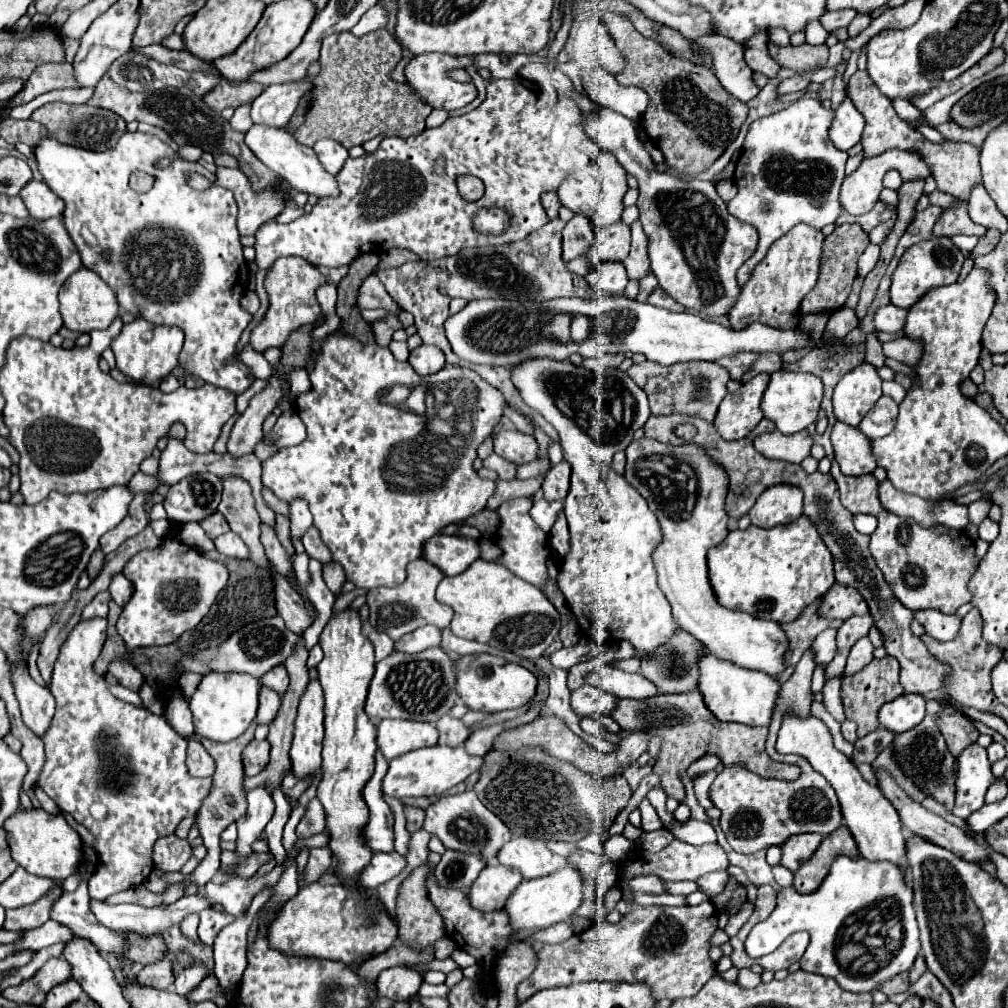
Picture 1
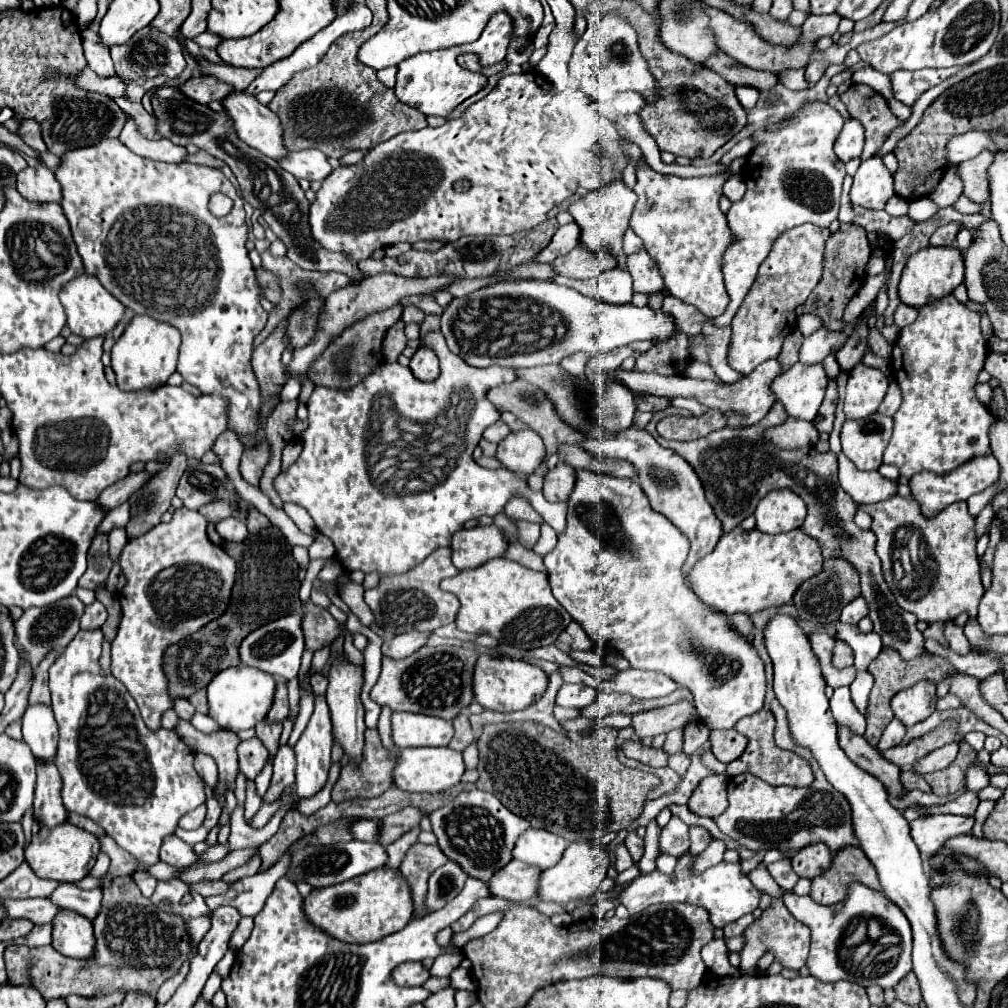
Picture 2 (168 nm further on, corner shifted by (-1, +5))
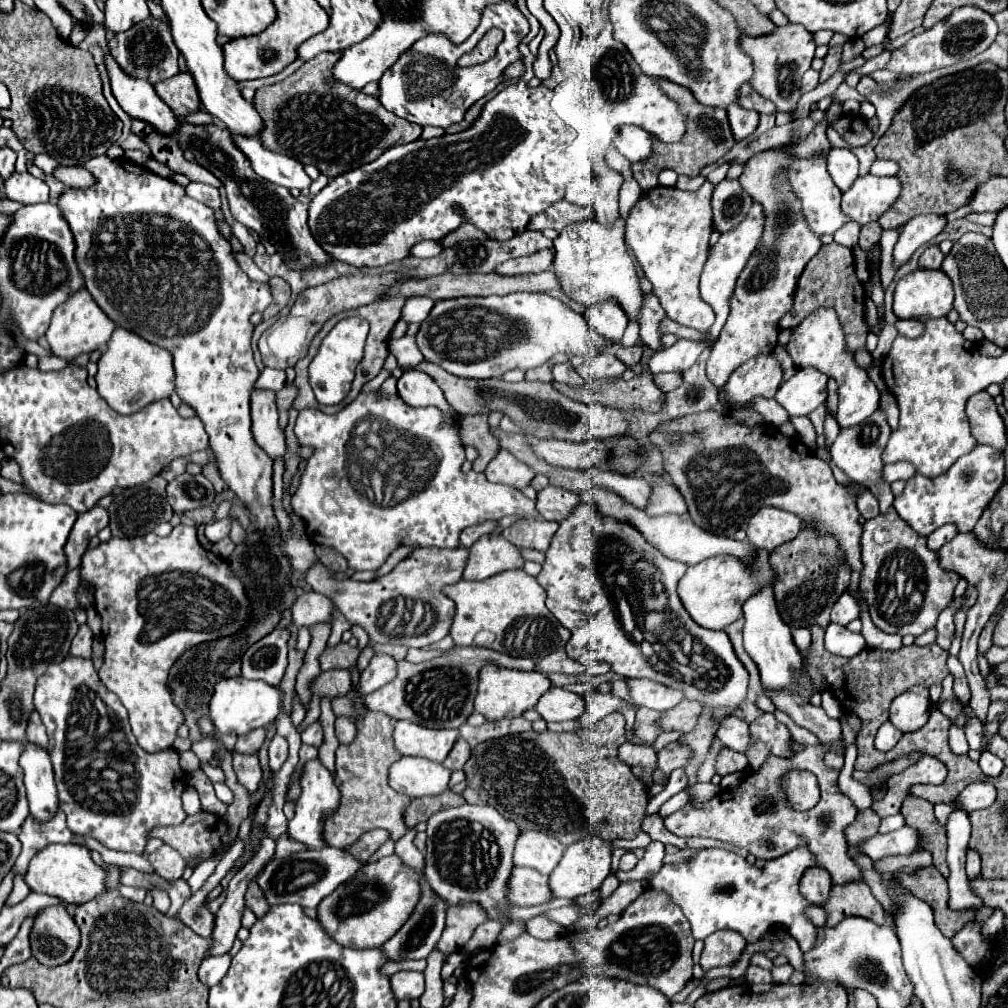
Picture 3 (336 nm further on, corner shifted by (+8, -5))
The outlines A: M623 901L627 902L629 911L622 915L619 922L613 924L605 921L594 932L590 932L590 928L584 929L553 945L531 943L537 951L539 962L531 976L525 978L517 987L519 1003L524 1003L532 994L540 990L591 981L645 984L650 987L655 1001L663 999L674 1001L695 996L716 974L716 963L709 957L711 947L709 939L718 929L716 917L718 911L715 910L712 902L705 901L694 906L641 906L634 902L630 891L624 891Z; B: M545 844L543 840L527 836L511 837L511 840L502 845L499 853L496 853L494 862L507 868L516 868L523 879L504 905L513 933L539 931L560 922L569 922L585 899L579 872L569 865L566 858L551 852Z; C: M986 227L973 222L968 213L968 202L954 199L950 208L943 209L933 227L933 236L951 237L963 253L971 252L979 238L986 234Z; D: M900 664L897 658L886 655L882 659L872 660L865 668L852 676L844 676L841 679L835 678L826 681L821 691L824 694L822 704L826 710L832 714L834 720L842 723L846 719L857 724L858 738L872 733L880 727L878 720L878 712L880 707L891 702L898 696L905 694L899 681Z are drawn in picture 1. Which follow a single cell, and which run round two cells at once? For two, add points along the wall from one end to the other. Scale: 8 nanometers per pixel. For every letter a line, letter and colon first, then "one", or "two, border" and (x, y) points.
A: one
B: two, border (569, 865), (548, 875), (523, 880)
C: two, border (951, 237), (956, 234), (970, 234), (978, 238)
D: two, border (841, 679), (840, 698), (844, 715), (847, 718)

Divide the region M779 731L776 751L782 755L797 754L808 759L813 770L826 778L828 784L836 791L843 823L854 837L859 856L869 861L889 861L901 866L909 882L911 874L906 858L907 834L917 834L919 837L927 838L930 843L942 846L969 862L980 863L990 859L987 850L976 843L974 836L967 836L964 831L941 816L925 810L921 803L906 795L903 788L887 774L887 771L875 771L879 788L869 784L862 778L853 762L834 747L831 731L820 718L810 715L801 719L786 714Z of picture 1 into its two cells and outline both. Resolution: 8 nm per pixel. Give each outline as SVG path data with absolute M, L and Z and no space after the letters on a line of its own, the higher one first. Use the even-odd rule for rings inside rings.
M786 714L778 732L776 751L782 755L797 754L808 759L817 773L826 778L836 791L841 807L843 823L854 837L859 856L869 861L889 861L904 869L907 881L911 881L906 858L906 831L900 821L898 811L881 790L869 784L858 768L842 752L834 747L828 726L820 719L810 715L801 719Z
M875 771L875 776L877 776L879 781L879 789L882 794L884 794L885 798L890 800L891 804L894 805L894 808L898 811L900 821L902 822L906 834L917 834L919 837L927 838L930 843L942 846L942 848L950 850L953 854L956 854L956 856L963 860L968 860L969 862L980 863L981 861L990 859L987 850L985 850L982 845L979 845L979 843L976 843L974 836L967 836L964 831L950 824L950 822L947 822L944 818L941 818L941 816L925 810L921 803L912 800L906 795L903 788L901 788L899 783L896 783L895 779L891 778L891 775L887 774L887 771Z

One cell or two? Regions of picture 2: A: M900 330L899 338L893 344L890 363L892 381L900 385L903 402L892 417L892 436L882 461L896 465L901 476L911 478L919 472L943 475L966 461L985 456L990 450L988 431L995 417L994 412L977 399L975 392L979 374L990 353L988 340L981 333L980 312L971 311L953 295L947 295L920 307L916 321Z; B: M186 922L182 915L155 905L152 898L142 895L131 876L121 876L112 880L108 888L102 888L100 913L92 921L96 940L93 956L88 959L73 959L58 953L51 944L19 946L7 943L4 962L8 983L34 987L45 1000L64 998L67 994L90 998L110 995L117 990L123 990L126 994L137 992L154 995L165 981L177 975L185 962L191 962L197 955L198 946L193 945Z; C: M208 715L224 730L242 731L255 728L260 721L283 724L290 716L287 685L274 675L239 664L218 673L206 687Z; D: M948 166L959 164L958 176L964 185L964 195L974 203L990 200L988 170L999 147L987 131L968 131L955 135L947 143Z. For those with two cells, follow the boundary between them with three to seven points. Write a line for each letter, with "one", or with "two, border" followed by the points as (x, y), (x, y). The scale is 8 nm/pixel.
A: one
B: one
C: two, border (279, 681), (276, 684), (274, 697), (265, 717), (266, 719)
D: two, border (993, 154), (984, 149), (979, 154), (965, 159), (959, 164)

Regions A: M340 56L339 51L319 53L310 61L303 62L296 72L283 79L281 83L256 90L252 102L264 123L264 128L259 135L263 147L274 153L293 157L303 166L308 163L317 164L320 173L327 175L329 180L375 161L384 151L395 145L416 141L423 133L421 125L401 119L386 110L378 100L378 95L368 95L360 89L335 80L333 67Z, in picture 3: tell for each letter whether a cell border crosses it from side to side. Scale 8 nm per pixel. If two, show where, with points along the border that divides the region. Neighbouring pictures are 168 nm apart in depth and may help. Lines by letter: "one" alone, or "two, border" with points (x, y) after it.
A: one

